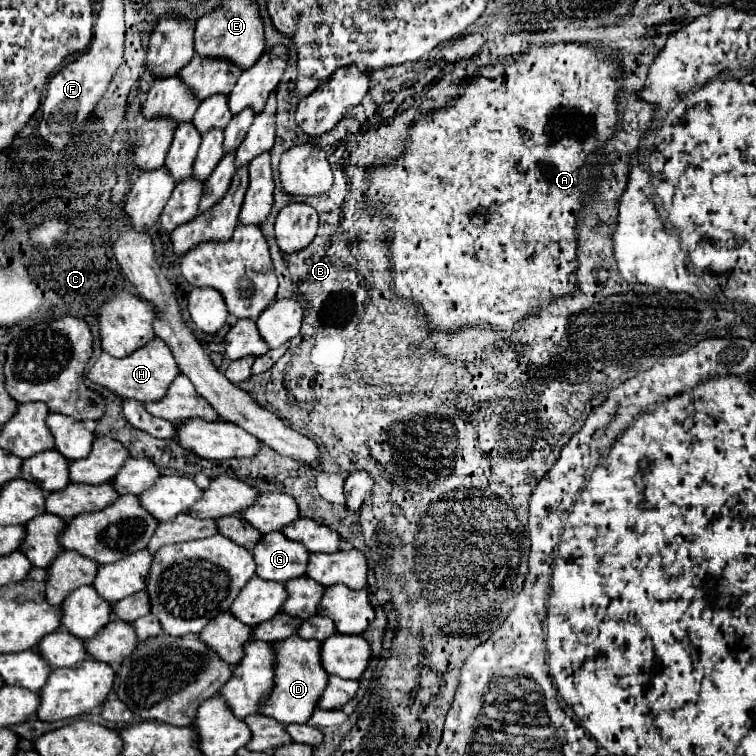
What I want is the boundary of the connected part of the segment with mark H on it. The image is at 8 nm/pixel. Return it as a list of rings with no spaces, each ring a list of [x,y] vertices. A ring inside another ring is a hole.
[[[160,338],[148,342],[146,346],[142,346],[140,350],[136,350],[134,354],[130,354],[126,358],[114,358],[110,354],[102,354],[94,362],[94,366],[88,370],[88,378],[92,382],[110,388],[112,392],[116,392],[122,398],[140,400],[140,402],[158,402],[158,400],[162,400],[178,374],[180,374],[180,368],[176,364],[174,356],[172,356],[172,350]]]

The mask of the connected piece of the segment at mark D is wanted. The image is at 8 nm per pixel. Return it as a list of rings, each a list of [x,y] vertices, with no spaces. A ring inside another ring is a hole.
[[[300,636],[286,638],[284,642],[276,642],[276,678],[274,690],[270,698],[262,706],[262,714],[276,718],[282,724],[306,724],[314,710],[318,708],[320,696],[328,684],[328,672],[322,668],[320,660],[320,642],[304,640]]]

